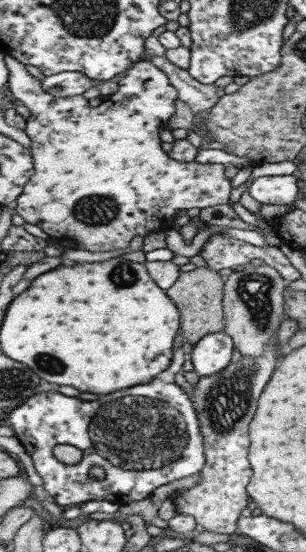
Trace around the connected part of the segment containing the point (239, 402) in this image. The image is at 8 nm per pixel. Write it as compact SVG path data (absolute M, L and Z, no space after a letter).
M273 336L263 352L255 358L240 356L237 362L229 362L223 370L211 376L199 376L193 391L193 410L197 417L199 433L203 437L204 464L199 472L197 483L185 490L180 490L171 497L174 499L177 513L192 516L209 532L217 534L233 534L237 530L237 520L241 517L241 509L247 506L245 486L251 476L251 468L247 464L247 424L255 412L257 398L267 384L273 364L275 364L275 346L277 336Z

